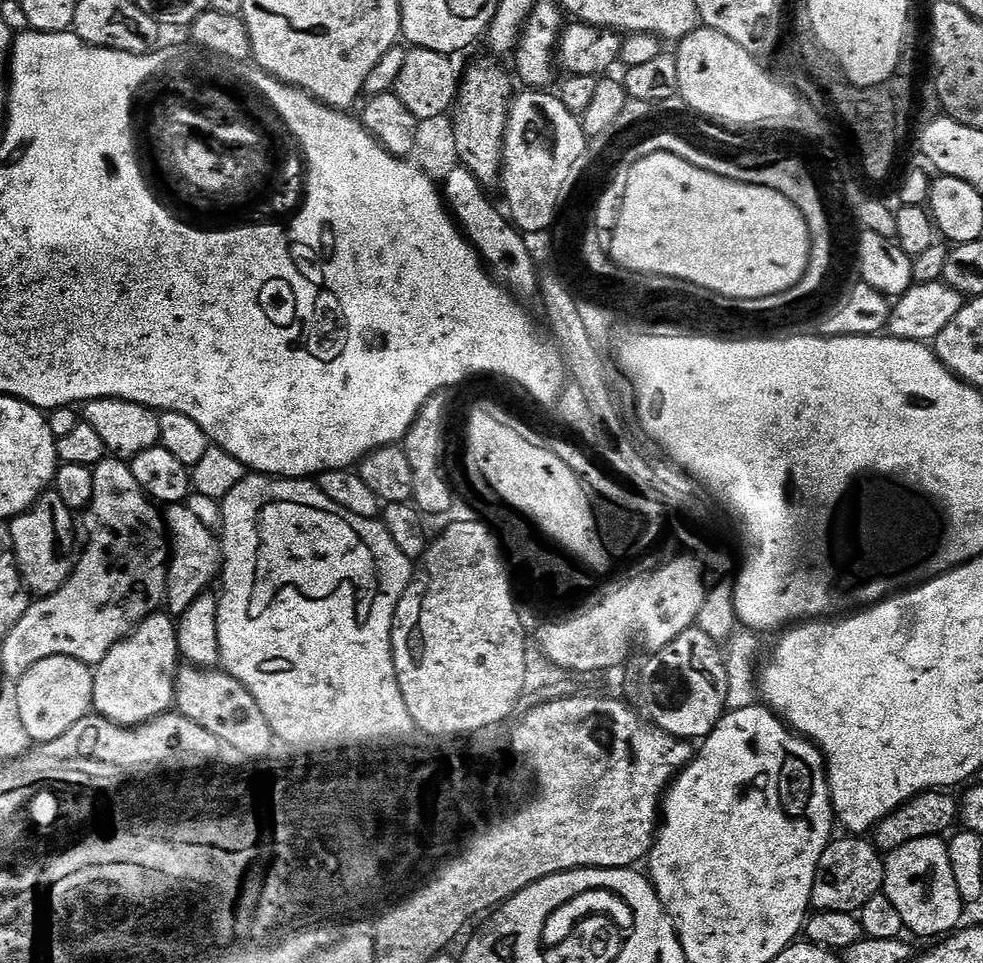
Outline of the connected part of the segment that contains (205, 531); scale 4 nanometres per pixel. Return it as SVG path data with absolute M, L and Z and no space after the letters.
M187 503L169 504L163 513L167 535L170 537L170 559L168 562L168 590L166 604L173 617L179 618L191 609L196 599L208 588L212 579L219 577L226 556L222 544L216 541L208 524Z

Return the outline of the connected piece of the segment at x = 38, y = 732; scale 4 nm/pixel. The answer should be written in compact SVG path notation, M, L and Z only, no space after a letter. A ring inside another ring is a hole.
M69 656L42 658L42 662L34 662L26 674L15 681L18 692L19 714L26 734L37 745L43 746L50 741L61 738L66 730L83 716L93 711L92 691L94 682L93 669L89 665L78 662Z

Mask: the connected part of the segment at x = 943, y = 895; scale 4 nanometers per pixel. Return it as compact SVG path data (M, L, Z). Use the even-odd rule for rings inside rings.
M939 836L918 838L887 853L882 892L890 898L890 902L894 902L898 914L902 914L902 922L909 933L943 938L961 927L960 919L964 916L966 905L954 883L948 845Z

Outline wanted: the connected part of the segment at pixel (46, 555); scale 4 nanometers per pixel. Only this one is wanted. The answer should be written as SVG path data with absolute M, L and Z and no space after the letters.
M49 490L43 492L27 512L12 517L10 521L10 551L16 557L29 593L37 597L54 594L70 578L74 567L74 553L78 548L78 540L76 544L76 536L72 533L72 516L73 509L68 508L62 498L58 498L55 490Z

